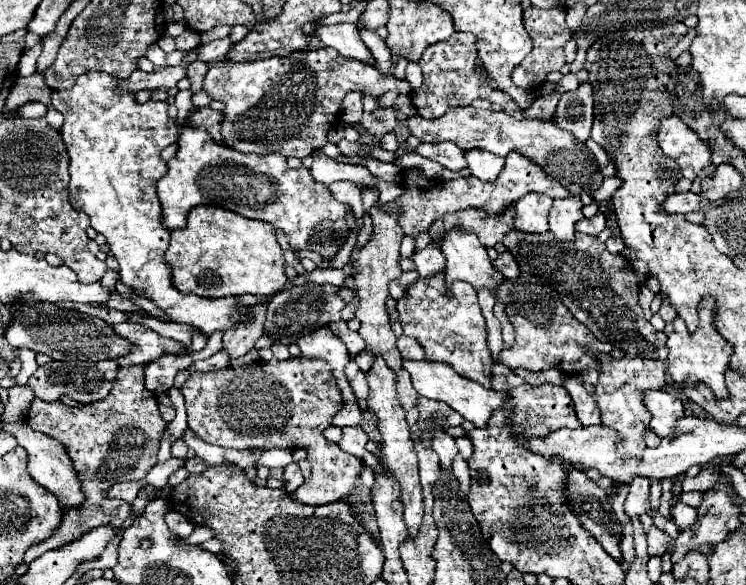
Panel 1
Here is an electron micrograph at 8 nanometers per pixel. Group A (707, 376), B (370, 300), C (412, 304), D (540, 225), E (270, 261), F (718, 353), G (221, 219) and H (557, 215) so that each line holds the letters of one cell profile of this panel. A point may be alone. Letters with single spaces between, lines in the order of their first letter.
A F
B
C
D
E G
H

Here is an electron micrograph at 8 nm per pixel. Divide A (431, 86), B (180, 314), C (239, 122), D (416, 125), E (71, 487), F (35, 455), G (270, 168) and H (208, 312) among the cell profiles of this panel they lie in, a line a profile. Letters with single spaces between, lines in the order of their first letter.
A
B H
C
D
E F
G

